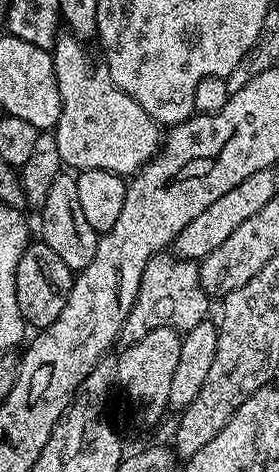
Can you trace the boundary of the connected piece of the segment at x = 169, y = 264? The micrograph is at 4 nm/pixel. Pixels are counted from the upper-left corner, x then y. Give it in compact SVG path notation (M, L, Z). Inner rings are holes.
M171 252L154 254L149 264L145 264L139 291L125 324L119 329L118 341L123 346L132 346L157 328L173 328L180 332L191 330L208 317L207 302L209 296L199 279L198 261Z

